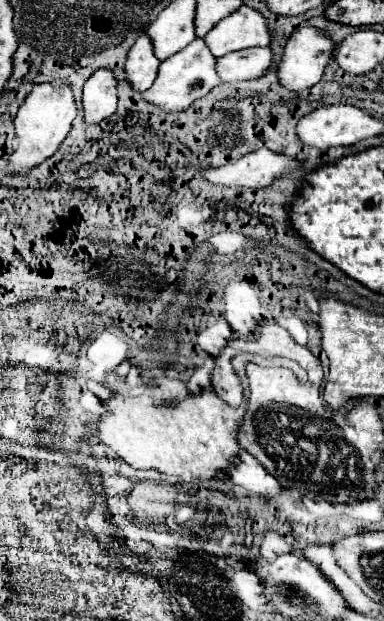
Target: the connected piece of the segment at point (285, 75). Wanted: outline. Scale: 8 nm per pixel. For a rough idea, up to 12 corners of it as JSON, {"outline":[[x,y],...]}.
{"outline":[[314,27],[290,35],[276,75],[288,91],[322,79],[334,43]]}

